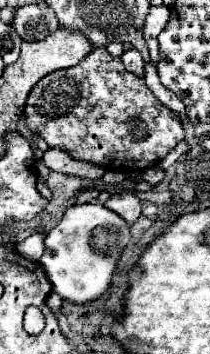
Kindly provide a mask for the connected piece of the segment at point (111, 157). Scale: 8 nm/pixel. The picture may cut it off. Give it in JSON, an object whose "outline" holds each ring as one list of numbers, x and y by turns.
{"outline":[[95,48,83,62,79,62,77,66,71,66,71,68,65,68,65,70,55,70,47,76,43,76,35,88,31,90,29,98,27,98,27,106,25,106,25,120,27,120,27,126,33,130,33,132,39,132,39,136,51,146,51,148,61,148,65,152,69,152,75,160,83,160,83,162,91,162,91,164,97,164,97,166,103,166,107,170,121,170,121,172,143,172,147,170,149,166,157,164,159,160,163,160,183,138,185,138,185,128,183,128,183,122,181,122,181,116,175,114,173,110,169,110,167,106,163,106,155,96,153,92,149,90,149,86,145,84,143,78,131,74,129,70,125,70,121,58,113,58,105,48]]}

